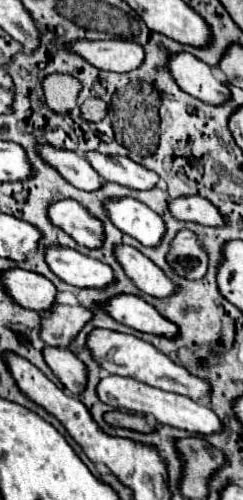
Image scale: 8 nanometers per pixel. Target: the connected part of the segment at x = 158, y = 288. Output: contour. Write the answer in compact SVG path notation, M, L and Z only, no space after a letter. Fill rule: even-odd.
M118 246L116 258L126 270L126 274L132 278L132 282L146 294L154 298L168 298L178 292L178 284L170 280L164 270L160 270L150 258L146 258L142 252L138 252L132 246Z

